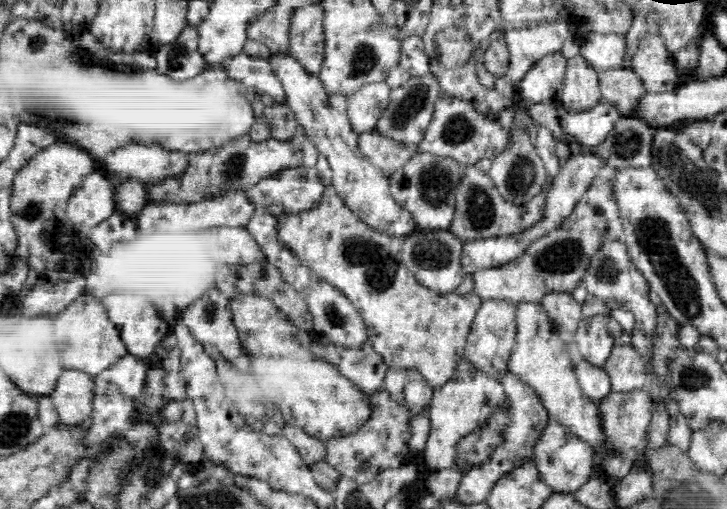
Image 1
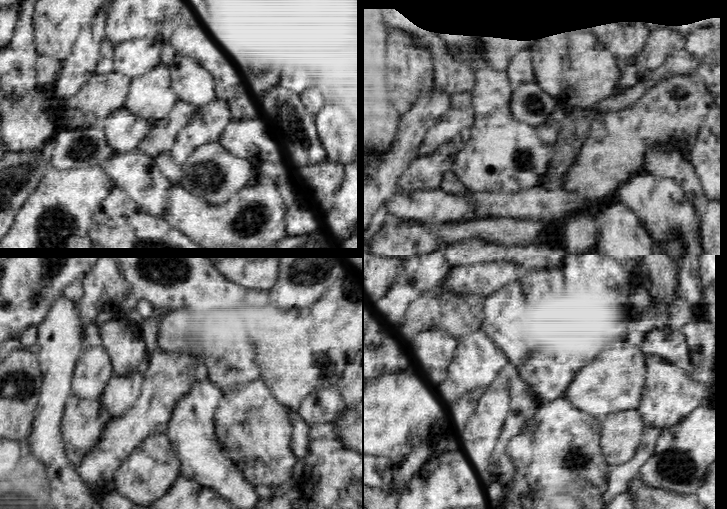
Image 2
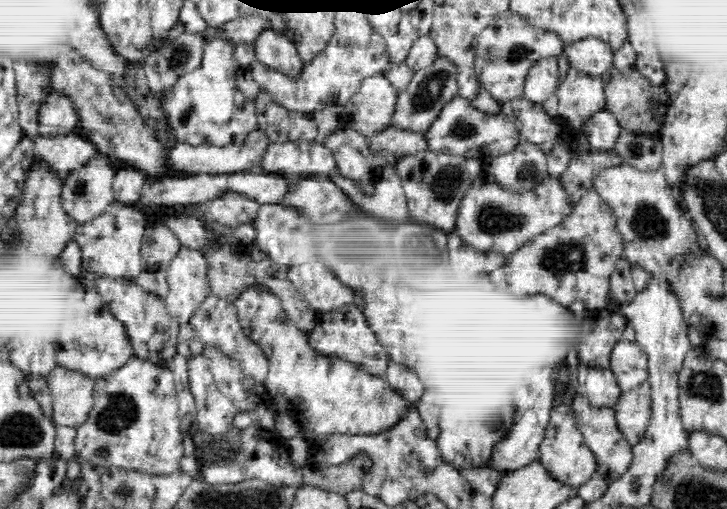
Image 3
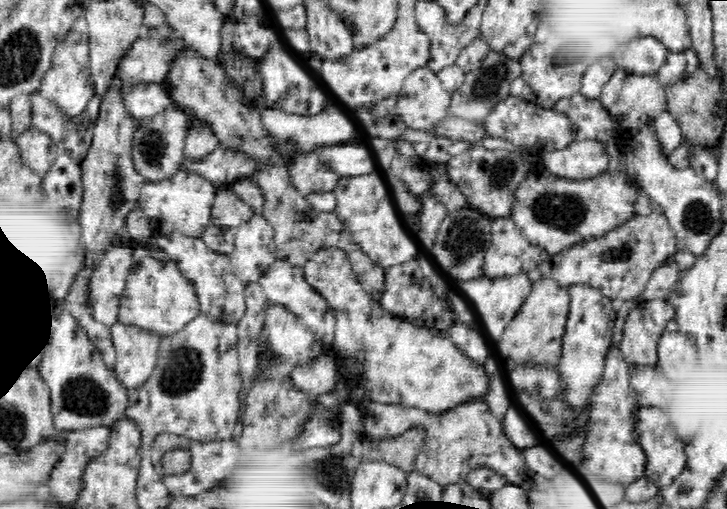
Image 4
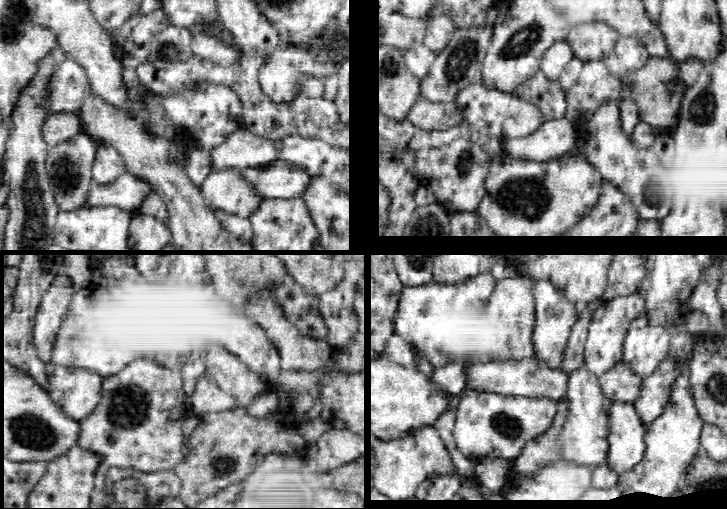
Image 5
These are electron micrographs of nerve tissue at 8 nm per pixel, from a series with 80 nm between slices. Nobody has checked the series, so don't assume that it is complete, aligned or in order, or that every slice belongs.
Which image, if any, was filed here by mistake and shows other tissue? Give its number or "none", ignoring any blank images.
none

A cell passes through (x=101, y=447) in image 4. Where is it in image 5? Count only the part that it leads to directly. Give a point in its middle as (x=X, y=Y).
(x=14, y=483)

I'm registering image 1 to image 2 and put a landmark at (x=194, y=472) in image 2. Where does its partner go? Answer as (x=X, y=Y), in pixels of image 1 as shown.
(x=523, y=458)

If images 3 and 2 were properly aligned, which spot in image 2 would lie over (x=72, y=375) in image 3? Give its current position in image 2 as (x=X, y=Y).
(x=623, y=415)

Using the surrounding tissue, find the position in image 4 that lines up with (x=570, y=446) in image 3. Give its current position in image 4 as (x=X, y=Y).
(x=614, y=447)

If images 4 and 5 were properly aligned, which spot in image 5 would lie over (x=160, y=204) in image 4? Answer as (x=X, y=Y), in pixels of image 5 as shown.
(x=77, y=236)

